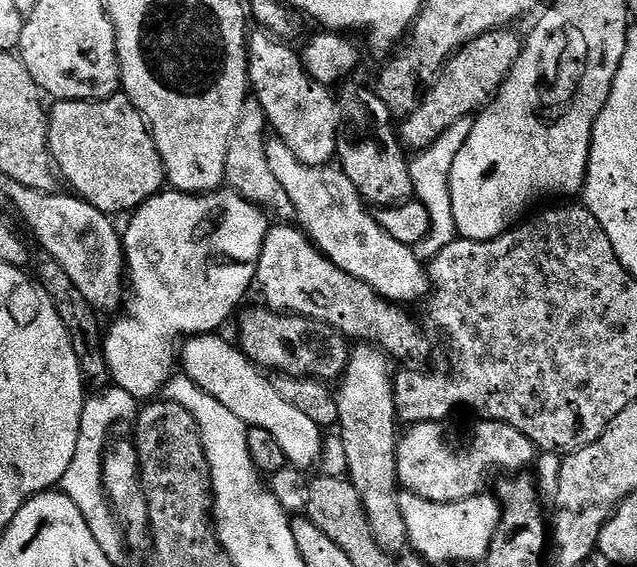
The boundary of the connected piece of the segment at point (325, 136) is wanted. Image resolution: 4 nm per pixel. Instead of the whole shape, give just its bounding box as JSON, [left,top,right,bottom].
[248,31,342,166]

